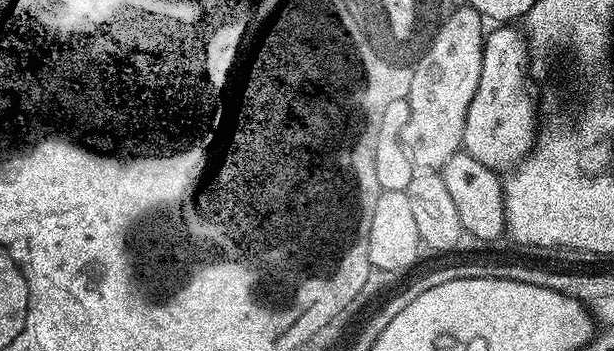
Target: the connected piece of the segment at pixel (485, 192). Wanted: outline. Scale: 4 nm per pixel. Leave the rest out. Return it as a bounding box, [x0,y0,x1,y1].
[438,149,505,243]

